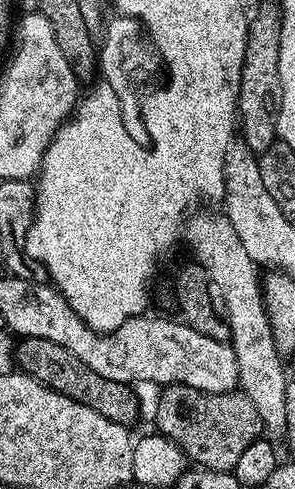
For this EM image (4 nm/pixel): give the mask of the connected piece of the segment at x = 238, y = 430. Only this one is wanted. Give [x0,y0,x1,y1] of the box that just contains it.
[156,384,265,472]

